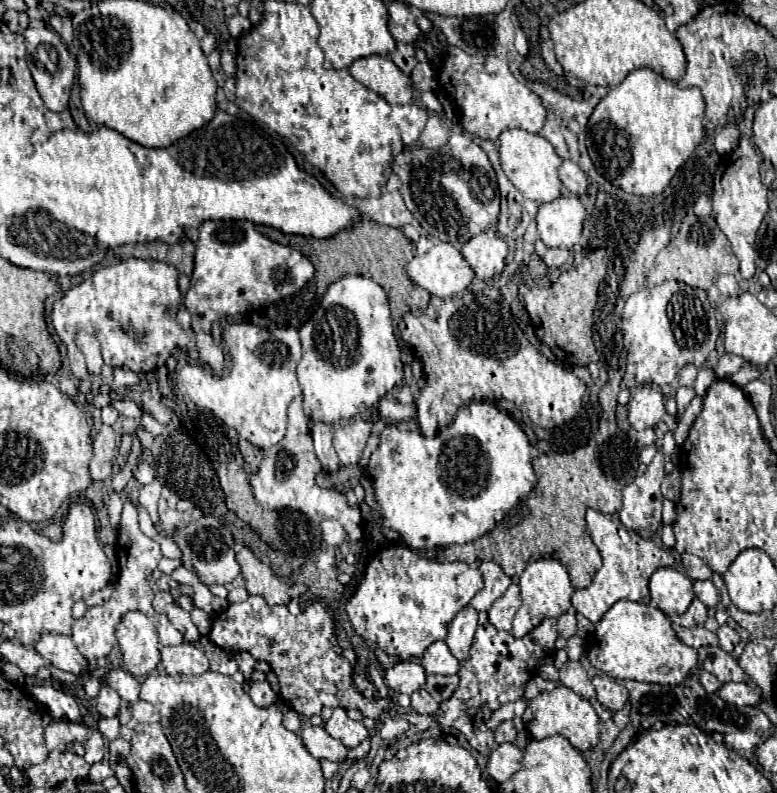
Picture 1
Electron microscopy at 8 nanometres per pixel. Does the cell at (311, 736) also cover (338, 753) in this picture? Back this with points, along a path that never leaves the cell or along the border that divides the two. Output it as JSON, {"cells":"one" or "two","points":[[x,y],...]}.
{"cells":"one","points":[[331,754]]}

